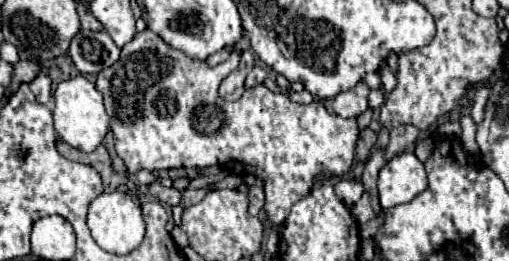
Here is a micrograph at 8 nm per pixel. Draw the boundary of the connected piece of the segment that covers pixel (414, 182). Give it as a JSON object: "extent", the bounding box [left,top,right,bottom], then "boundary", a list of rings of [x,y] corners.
{"extent":[378,153,428,209],"boundary":[[[400,153],[380,169],[378,193],[384,209],[412,201],[428,187],[424,165],[414,153]]]}

